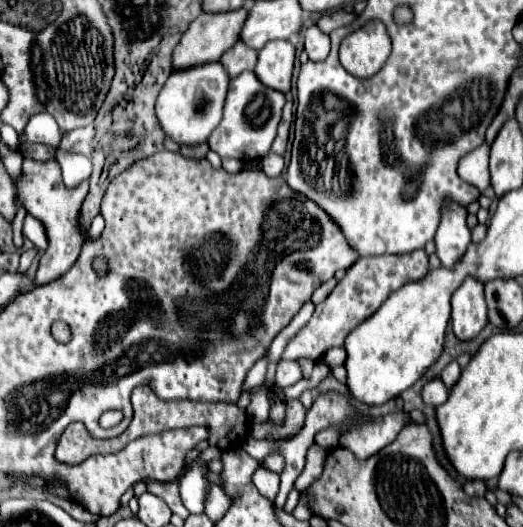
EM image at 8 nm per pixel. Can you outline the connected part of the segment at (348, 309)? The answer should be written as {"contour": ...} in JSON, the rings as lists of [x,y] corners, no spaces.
{"contour":[[[415,249],[403,255],[381,255],[381,257],[361,257],[337,283],[331,295],[315,307],[309,323],[295,333],[295,337],[287,343],[281,359],[297,361],[297,359],[321,359],[331,347],[343,347],[345,337],[367,317],[371,317],[383,301],[405,283],[419,281],[429,273],[429,255],[425,249]]]}

